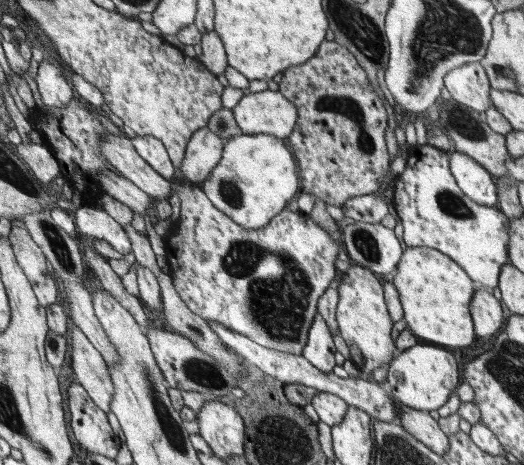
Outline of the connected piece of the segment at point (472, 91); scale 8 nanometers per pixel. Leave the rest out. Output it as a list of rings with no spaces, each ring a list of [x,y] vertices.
[[[478,62],[451,69],[445,77],[445,84],[450,97],[472,111],[484,114],[491,105],[489,81],[484,68]]]

